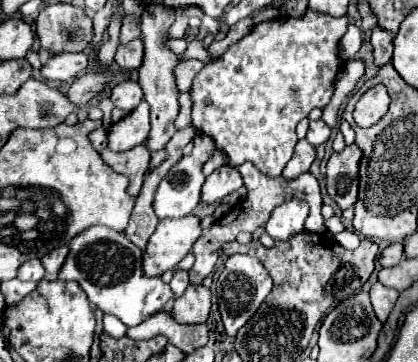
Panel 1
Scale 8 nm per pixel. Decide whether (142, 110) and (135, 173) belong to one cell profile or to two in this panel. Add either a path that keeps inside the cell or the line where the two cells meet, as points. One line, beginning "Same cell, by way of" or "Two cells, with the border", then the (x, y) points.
Two cells, with the border (107, 147), (117, 153), (127, 152), (139, 146), (142, 142), (147, 141)

